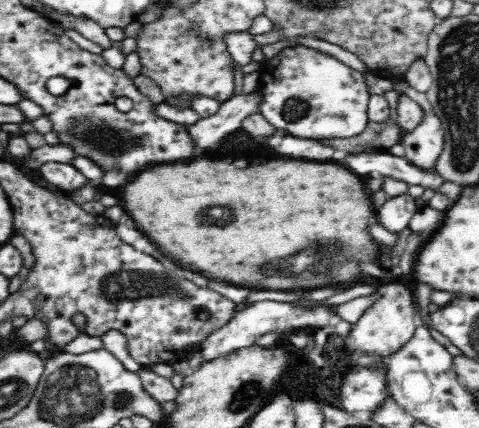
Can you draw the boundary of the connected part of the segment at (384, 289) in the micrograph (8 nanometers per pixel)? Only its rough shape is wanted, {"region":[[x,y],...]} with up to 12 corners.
{"region":[[387,283],[352,324],[347,351],[387,360],[420,324],[414,294]]}

